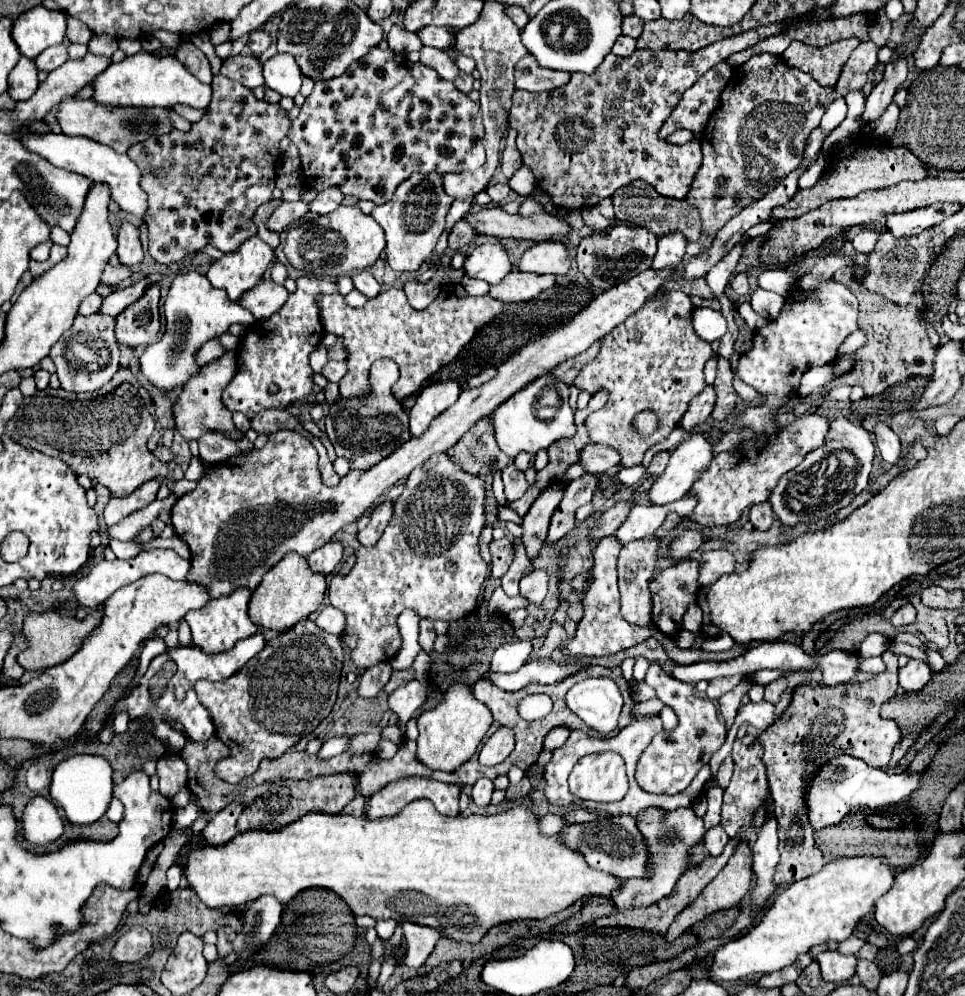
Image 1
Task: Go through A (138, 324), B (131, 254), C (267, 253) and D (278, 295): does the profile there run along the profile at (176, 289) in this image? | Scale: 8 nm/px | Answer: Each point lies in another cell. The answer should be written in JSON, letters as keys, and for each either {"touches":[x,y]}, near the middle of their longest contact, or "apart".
{"A":{"touches":[150,343]},"B":"apart","C":{"touches":[221,289]},"D":{"touches":[248,310]}}

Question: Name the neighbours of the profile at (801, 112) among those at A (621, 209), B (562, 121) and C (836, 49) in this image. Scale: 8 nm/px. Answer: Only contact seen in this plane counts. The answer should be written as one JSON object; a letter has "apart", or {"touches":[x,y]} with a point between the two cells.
{"A":{"touches":[699,213]},"B":{"touches":[699,167]},"C":{"touches":[812,75]}}

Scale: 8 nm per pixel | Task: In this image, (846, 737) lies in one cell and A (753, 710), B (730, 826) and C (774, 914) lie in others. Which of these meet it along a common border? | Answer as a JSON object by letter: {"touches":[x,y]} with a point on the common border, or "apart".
{"A":{"touches":[767,726]},"B":{"touches":[764,764]},"C":{"touches":[805,877]}}

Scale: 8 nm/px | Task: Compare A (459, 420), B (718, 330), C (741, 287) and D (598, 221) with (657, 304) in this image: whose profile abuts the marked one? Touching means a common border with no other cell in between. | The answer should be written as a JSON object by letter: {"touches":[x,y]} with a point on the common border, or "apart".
{"A":{"touches":[629,316]},"B":{"touches":[695,330]},"C":"apart","D":"apart"}

